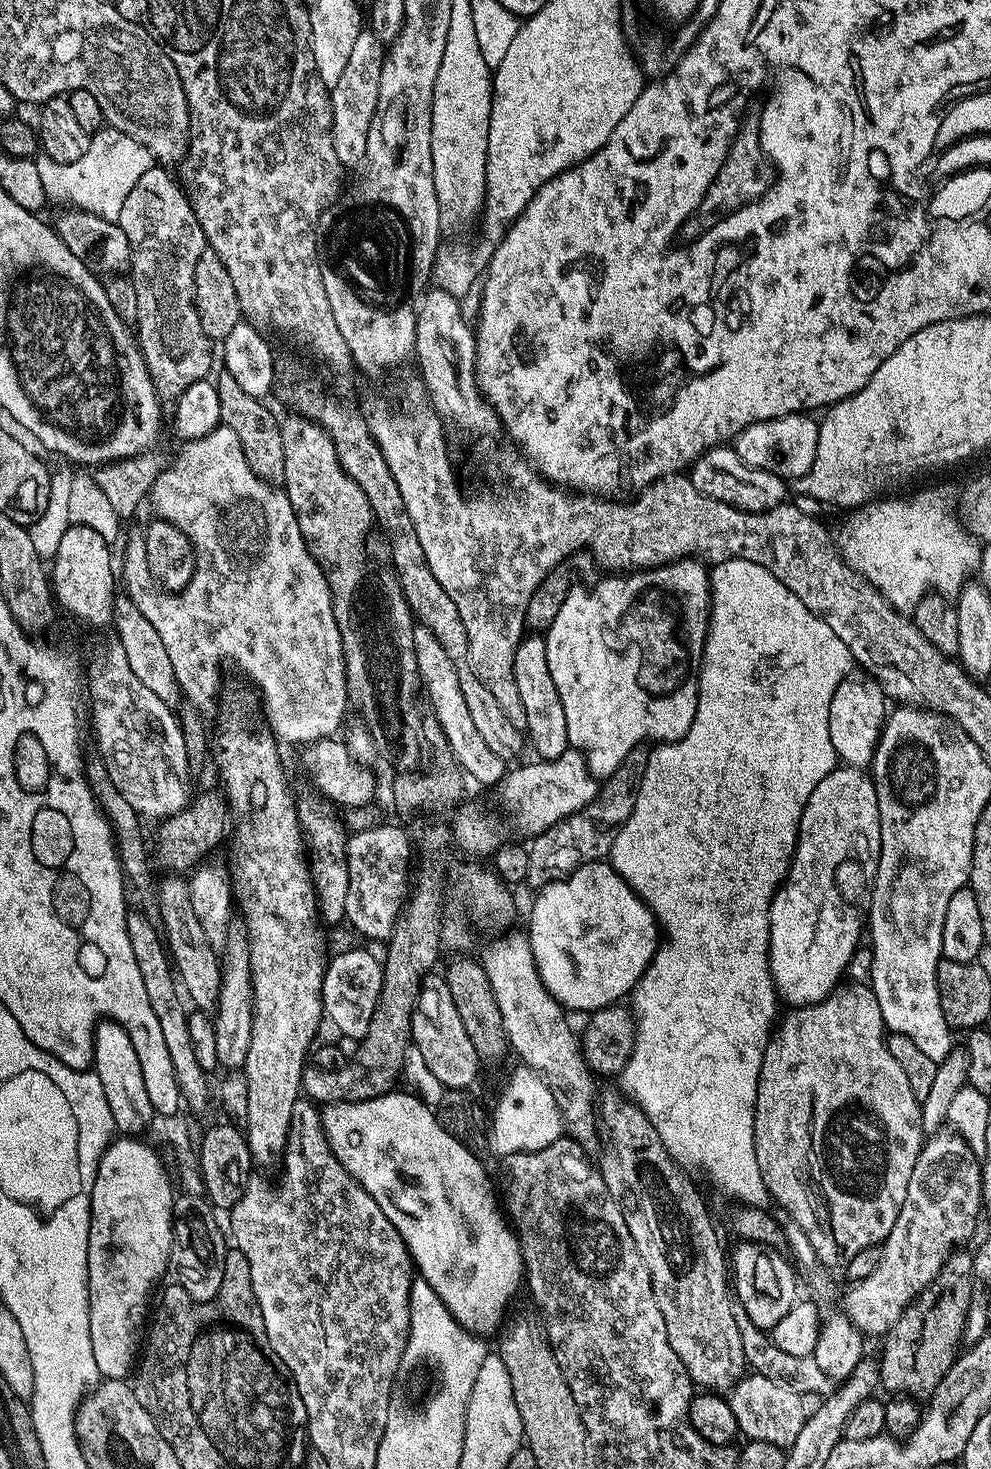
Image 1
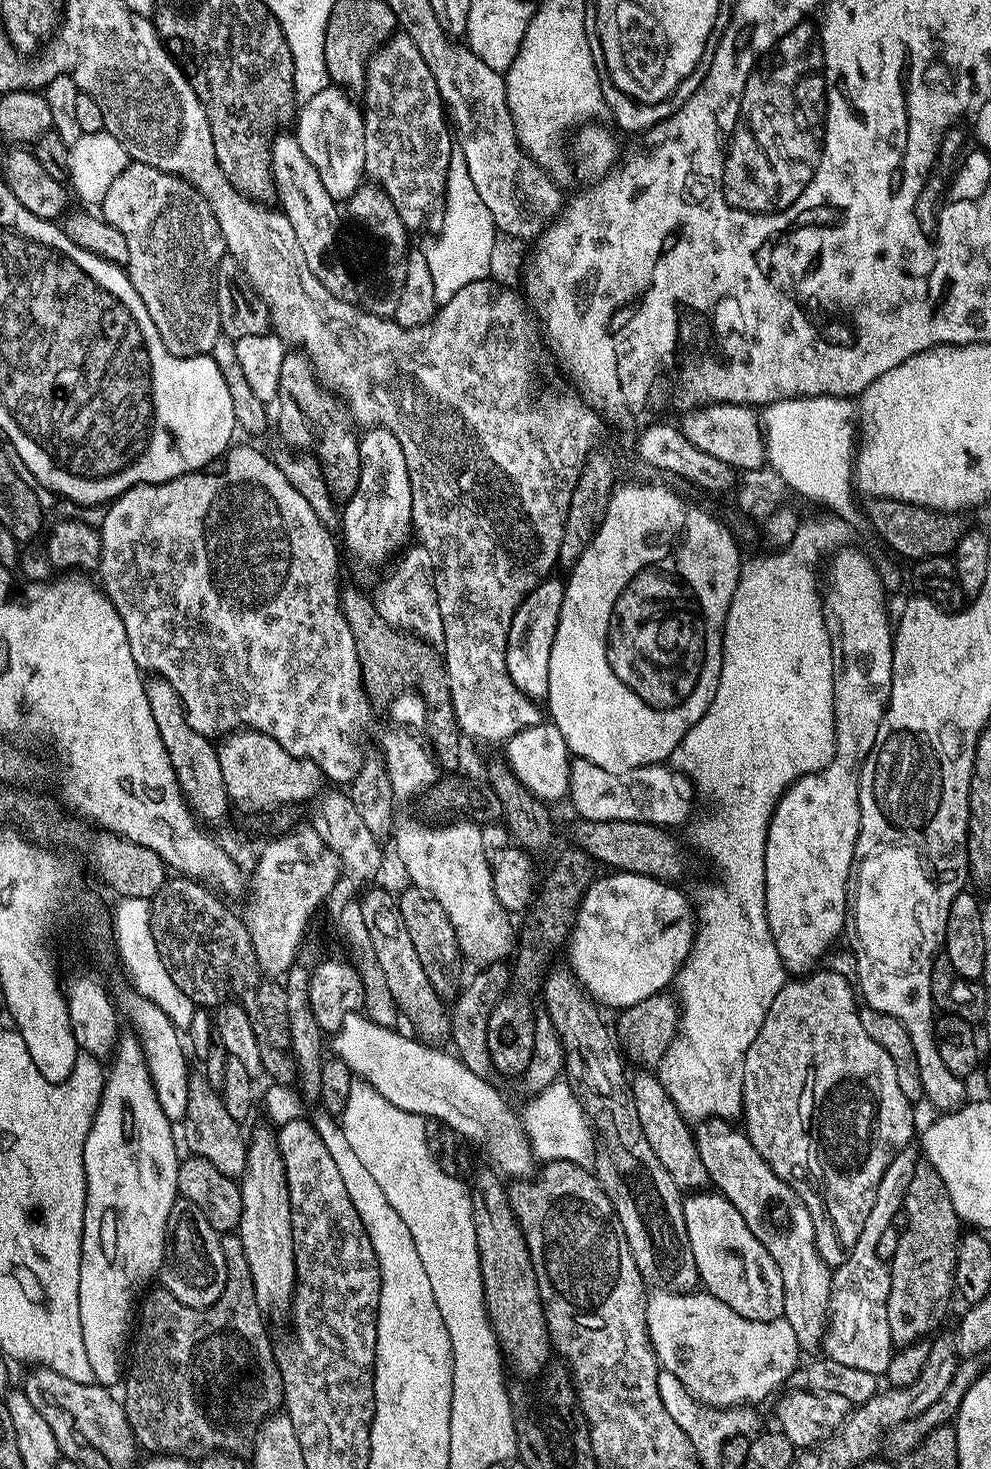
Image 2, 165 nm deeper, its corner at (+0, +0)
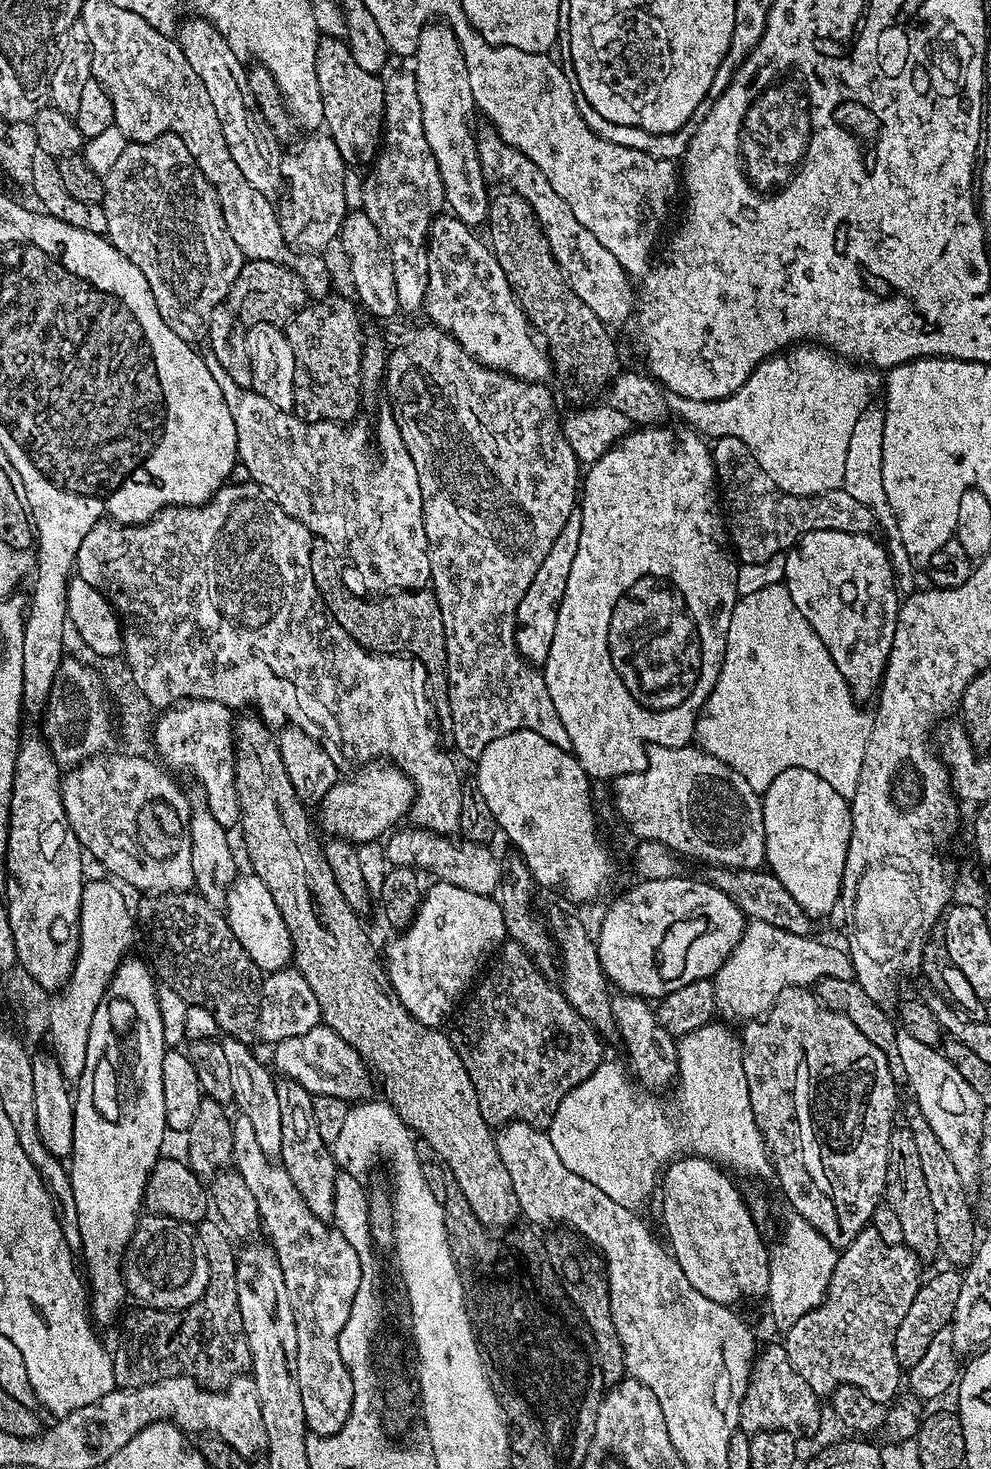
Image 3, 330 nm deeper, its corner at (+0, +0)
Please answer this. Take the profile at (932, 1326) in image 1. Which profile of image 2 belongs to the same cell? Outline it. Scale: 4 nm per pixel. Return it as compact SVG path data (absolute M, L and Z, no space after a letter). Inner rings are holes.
M930 1163L916 1165L910 1190L906 1190L902 1224L898 1250L894 1250L890 1261L890 1298L886 1306L886 1318L890 1318L890 1334L896 1346L931 1337L943 1322L952 1296L954 1300L956 1248L960 1244L962 1221L954 1210L954 1202L950 1202L946 1182L942 1182L938 1170Z

